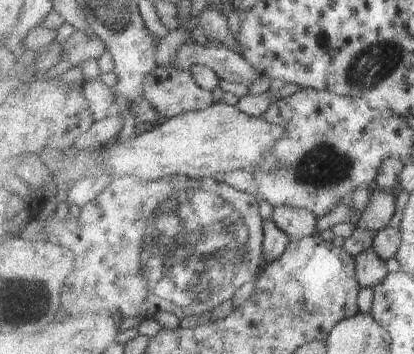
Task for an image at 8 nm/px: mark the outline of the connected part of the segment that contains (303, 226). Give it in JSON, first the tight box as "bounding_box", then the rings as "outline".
{"bounding_box":[273,206,319,242],"outline":[[[290,206],[276,207],[273,220],[290,236],[291,242],[318,234],[319,217],[310,210]]]}

